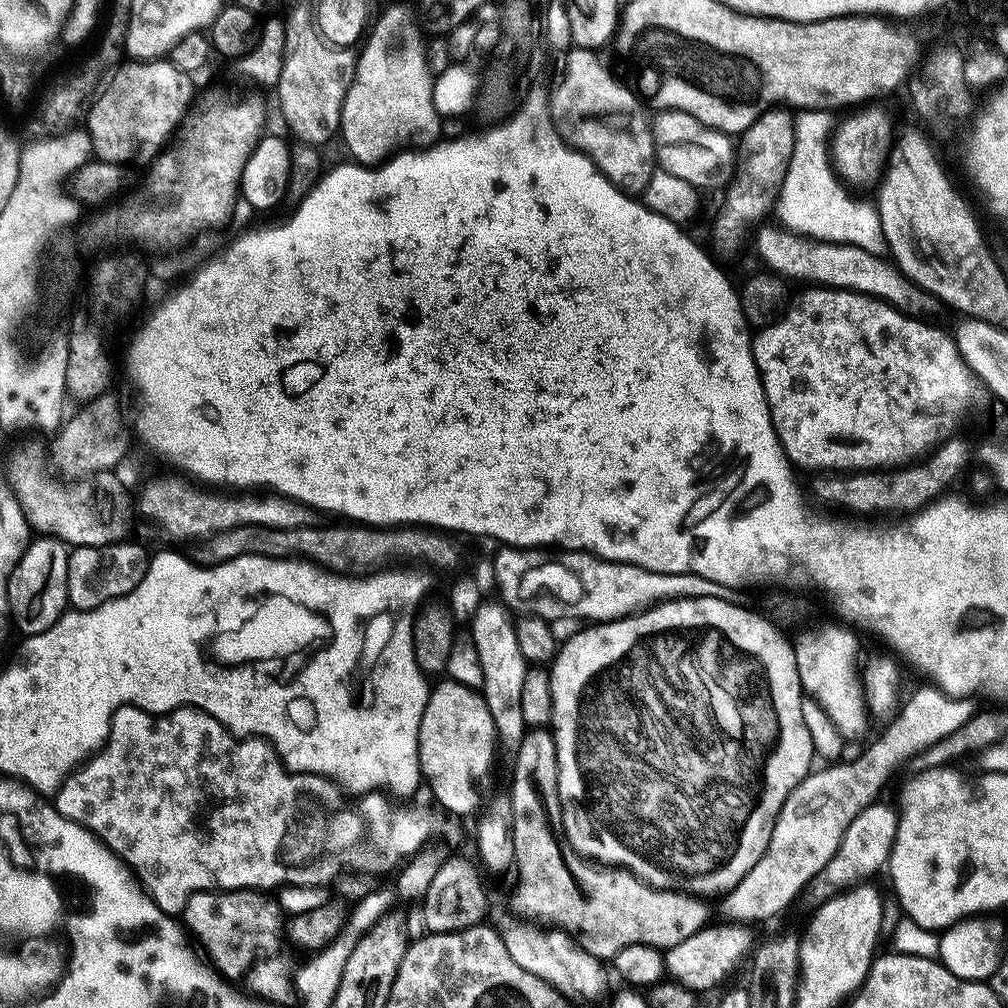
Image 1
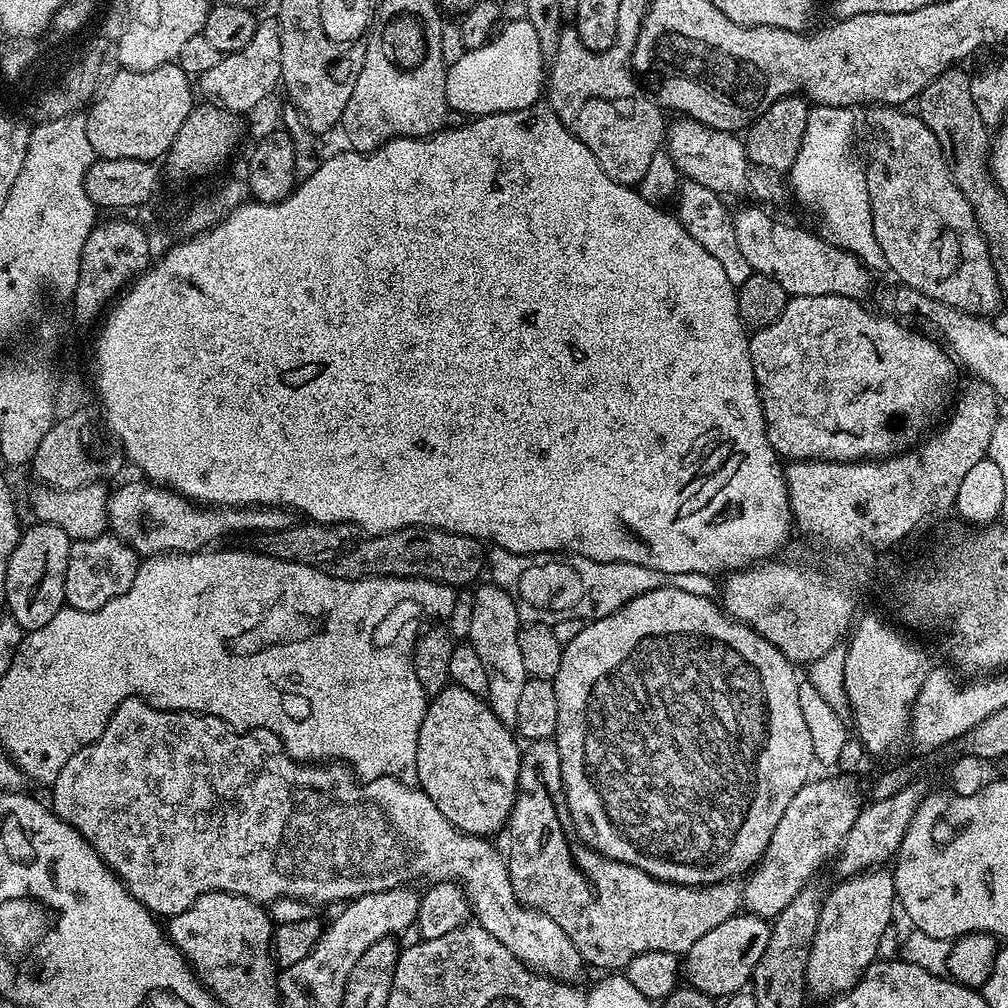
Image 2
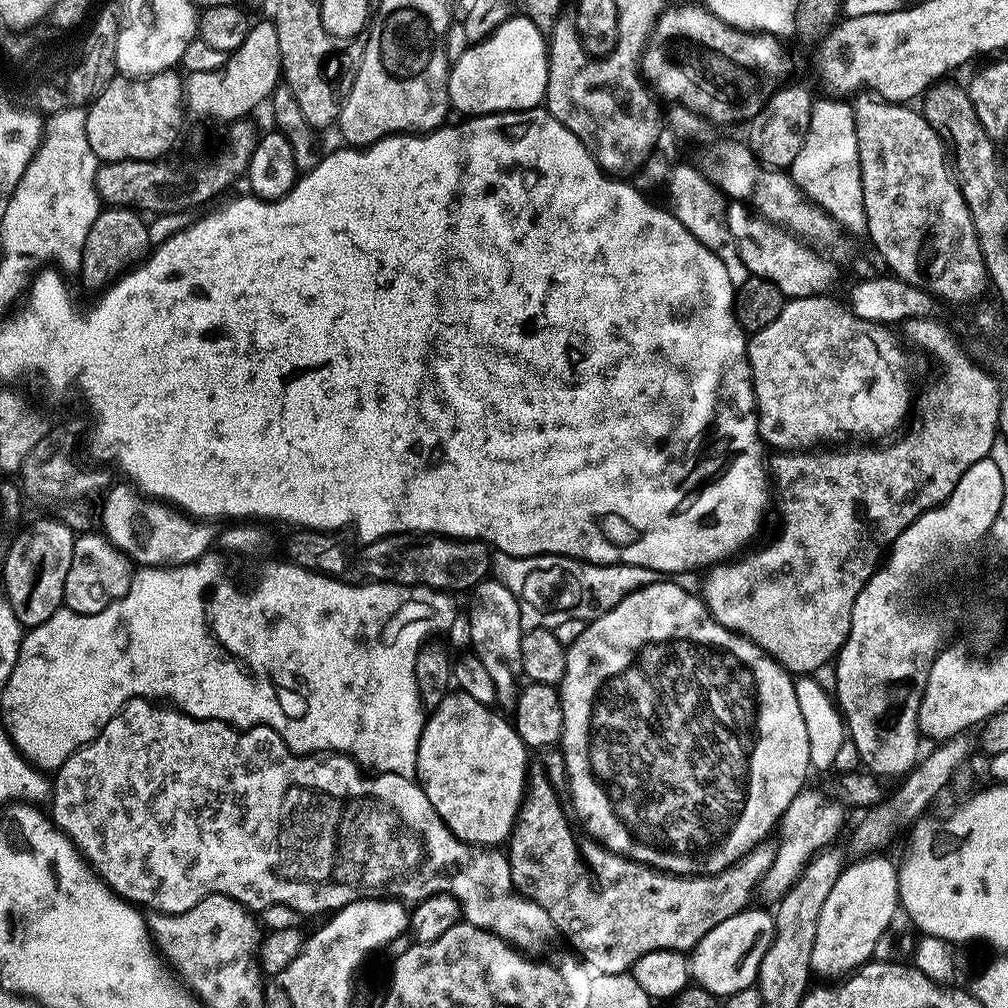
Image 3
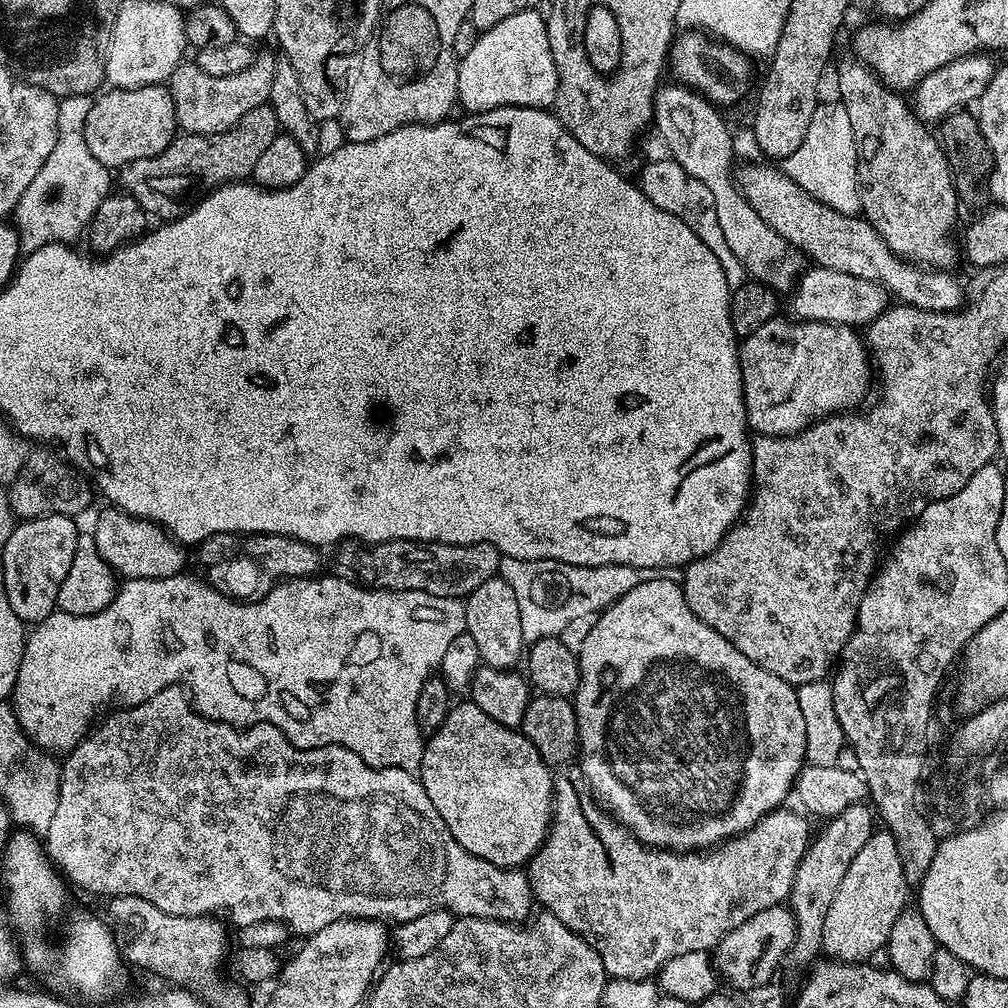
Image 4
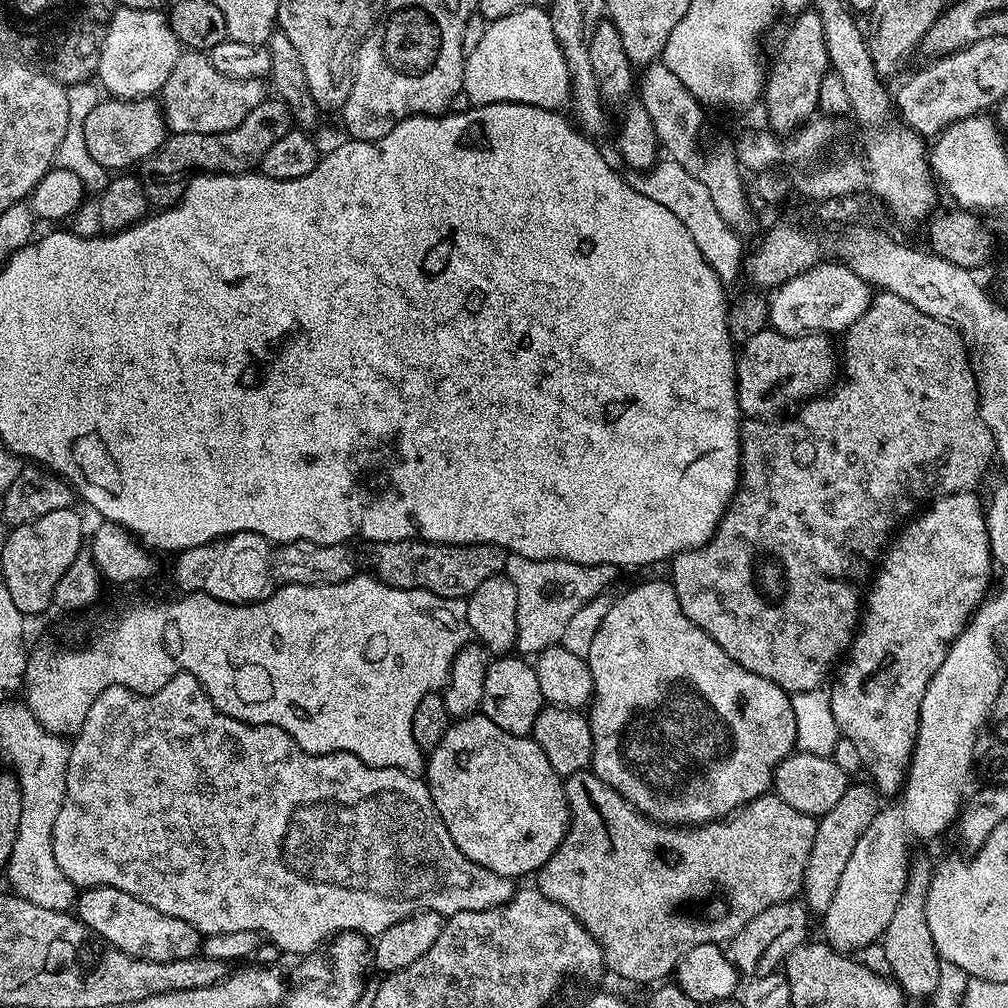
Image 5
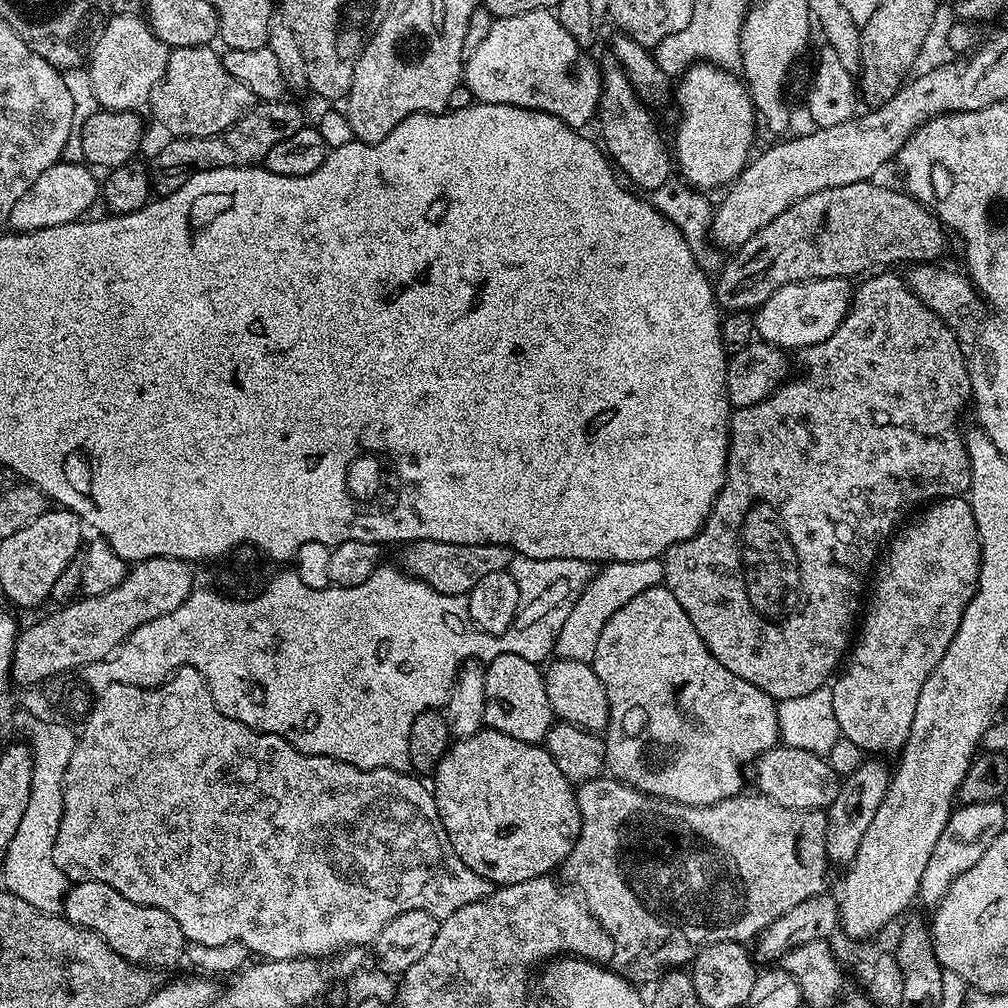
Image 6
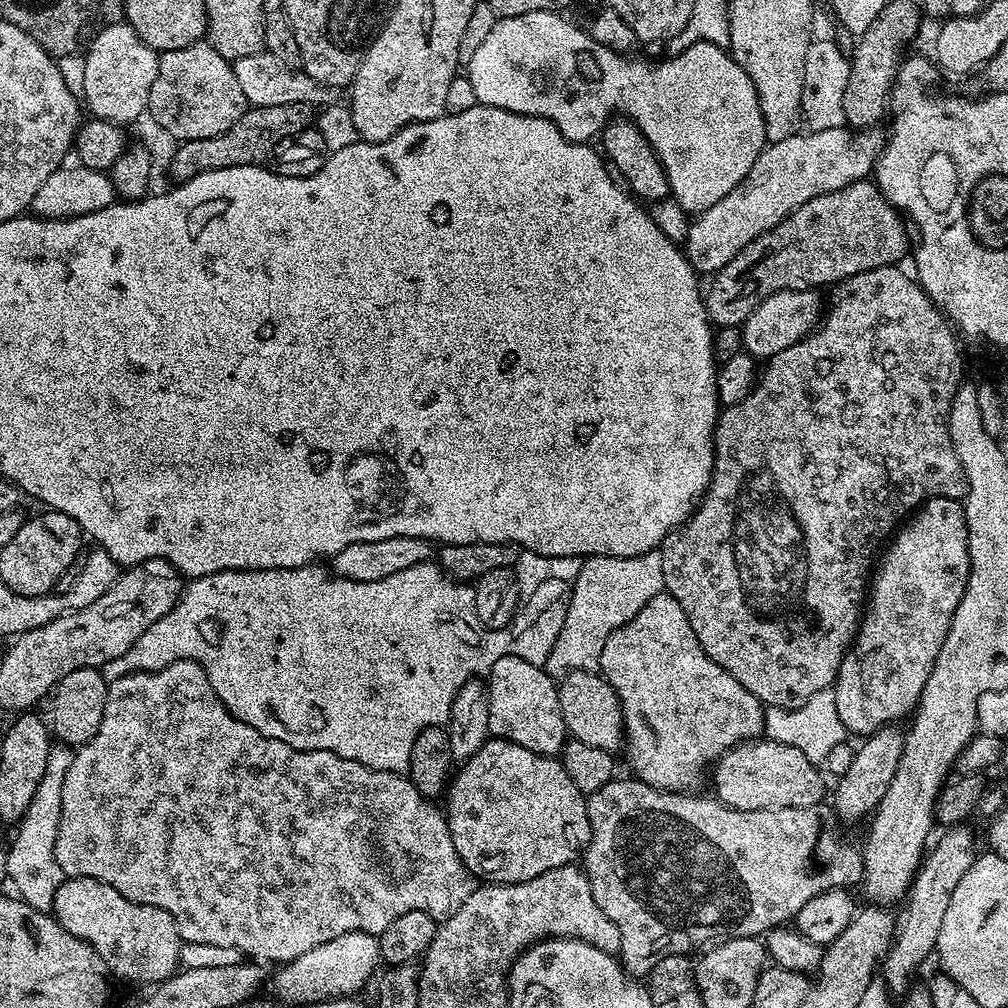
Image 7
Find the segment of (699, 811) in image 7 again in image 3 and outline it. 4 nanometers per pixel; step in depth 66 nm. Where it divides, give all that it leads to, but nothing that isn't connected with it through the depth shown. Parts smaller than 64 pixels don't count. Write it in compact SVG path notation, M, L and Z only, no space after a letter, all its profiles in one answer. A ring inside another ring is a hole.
M533 763L526 782L527 792L524 805L520 808L517 822L506 846L506 855L512 881L521 896L528 896L552 920L552 928L560 931L597 973L618 974L628 972L648 952L671 948L687 953L697 942L706 938L718 922L734 918L753 903L752 895L761 887L776 858L777 845L772 842L757 844L749 849L736 863L720 872L711 874L673 874L640 864L627 856L620 856L592 838L585 839L584 856L576 845L576 832L560 805L561 793L550 782L543 763Z

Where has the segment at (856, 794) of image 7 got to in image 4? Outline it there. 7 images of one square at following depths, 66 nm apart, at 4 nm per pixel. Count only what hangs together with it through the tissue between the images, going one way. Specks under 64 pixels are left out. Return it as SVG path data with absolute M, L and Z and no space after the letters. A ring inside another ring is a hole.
M867 803L846 806L837 816L831 817L825 823L828 825L817 836L815 833L811 837L802 862L794 874L794 886L786 901L796 923L796 937L790 951L790 960L794 963L807 965L821 955L830 902L834 902L834 894L838 894L838 886L842 886L842 878L846 870L850 870L850 862L854 862L858 850L862 850L862 846L866 846L866 842L872 836L872 820L874 821L874 812Z

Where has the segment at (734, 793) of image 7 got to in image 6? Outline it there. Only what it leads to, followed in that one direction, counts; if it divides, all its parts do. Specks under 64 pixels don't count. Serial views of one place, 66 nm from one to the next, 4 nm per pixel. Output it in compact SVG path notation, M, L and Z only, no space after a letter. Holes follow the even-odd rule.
M777 746L763 752L754 764L759 795L787 808L826 810L837 796L840 781L826 761L819 754L796 747Z

